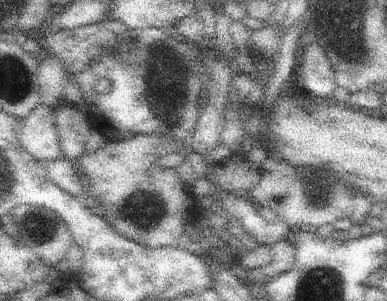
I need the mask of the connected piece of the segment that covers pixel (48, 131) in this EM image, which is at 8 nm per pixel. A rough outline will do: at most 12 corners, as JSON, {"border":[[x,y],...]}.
{"border":[[39,104],[23,121],[19,139],[36,160],[65,157],[55,114]]}

